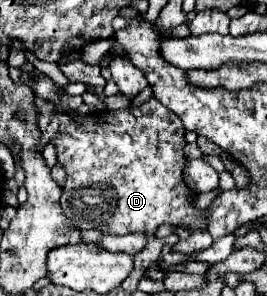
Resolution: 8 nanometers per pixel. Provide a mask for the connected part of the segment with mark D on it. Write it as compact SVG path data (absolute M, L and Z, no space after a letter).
M35 98L35 106L37 106L37 112L39 112L39 128L41 128L41 150L45 148L45 144L49 140L55 142L57 146L57 160L59 164L65 168L67 172L67 182L63 186L63 196L61 196L61 206L65 210L65 216L71 216L71 220L81 228L81 230L101 230L103 234L111 234L111 236L125 236L125 234L147 234L147 236L153 236L157 232L157 228L161 224L173 224L173 226L179 226L179 228L185 228L189 232L193 230L207 230L205 228L205 220L209 218L209 208L201 210L195 206L195 194L189 192L189 186L183 181L183 170L187 163L187 159L184 155L183 146L185 146L185 140L183 140L183 134L185 134L185 128L181 124L181 120L169 112L157 98L151 98L149 102L141 104L139 108L129 108L129 110L109 110L109 112L93 112L93 114L87 114L87 116L79 116L77 112L73 110L63 110L63 108L57 108L53 106L51 102L45 102L41 98Z

